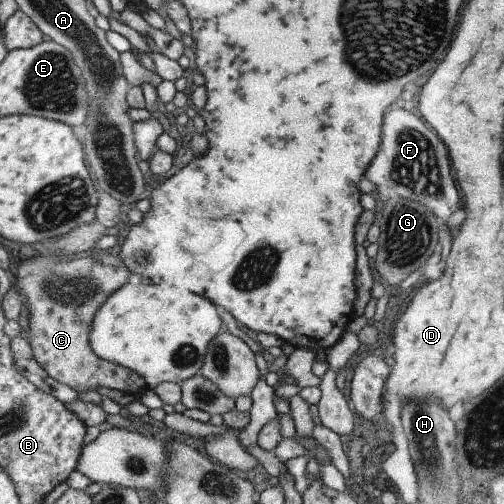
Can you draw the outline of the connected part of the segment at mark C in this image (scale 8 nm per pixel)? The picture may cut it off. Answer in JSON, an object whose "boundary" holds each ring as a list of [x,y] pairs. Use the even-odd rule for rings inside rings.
{"boundary":[[[90,249],[81,258],[35,257],[28,258],[15,275],[24,308],[27,308],[26,337],[33,358],[55,382],[67,385],[77,392],[109,388],[117,392],[138,394],[145,390],[141,376],[123,366],[97,358],[89,348],[89,326],[97,308],[105,298],[125,282],[132,280],[129,270],[118,255],[104,250]]]}

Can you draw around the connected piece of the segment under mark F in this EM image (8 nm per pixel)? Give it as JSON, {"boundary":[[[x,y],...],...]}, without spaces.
{"boundary":[[[405,110],[385,112],[379,150],[365,170],[365,178],[373,184],[373,190],[381,190],[381,194],[417,200],[445,224],[451,212],[455,212],[459,206],[459,194],[449,174],[449,160],[443,142],[427,128],[427,124],[417,114]]]}

